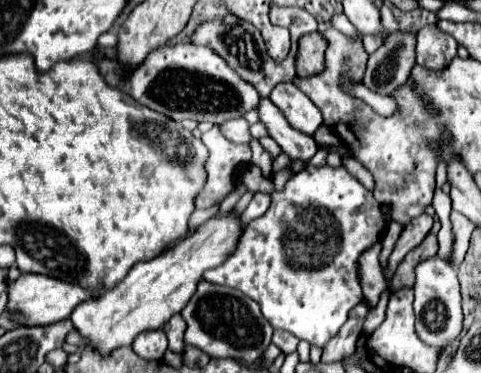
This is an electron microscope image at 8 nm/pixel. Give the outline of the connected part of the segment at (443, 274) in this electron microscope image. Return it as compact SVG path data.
M439 257L427 259L423 263L419 263L419 267L415 269L415 329L417 335L423 343L439 349L439 353L443 353L449 345L453 345L453 341L459 337L461 329L463 329L463 313L461 313L461 293L459 293L459 281L457 281L457 273L455 269L445 263Z

